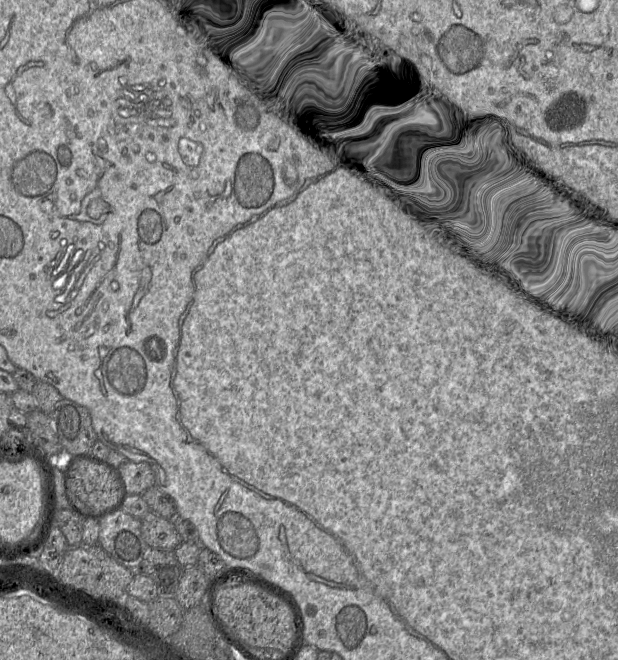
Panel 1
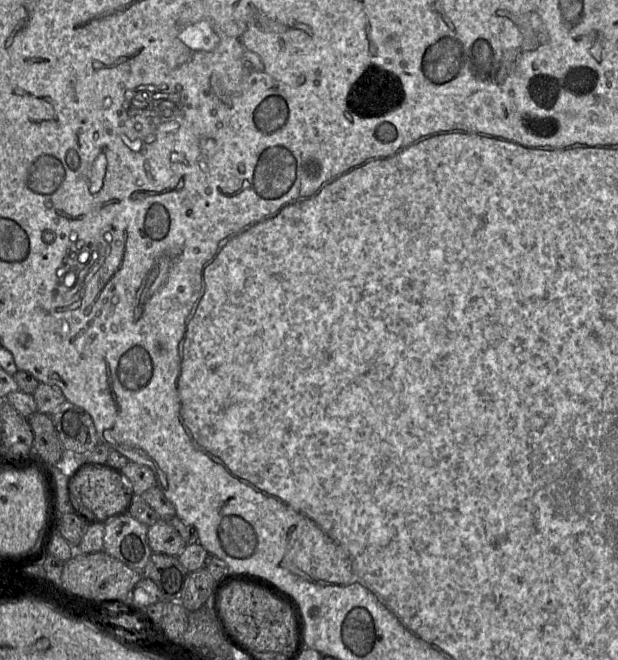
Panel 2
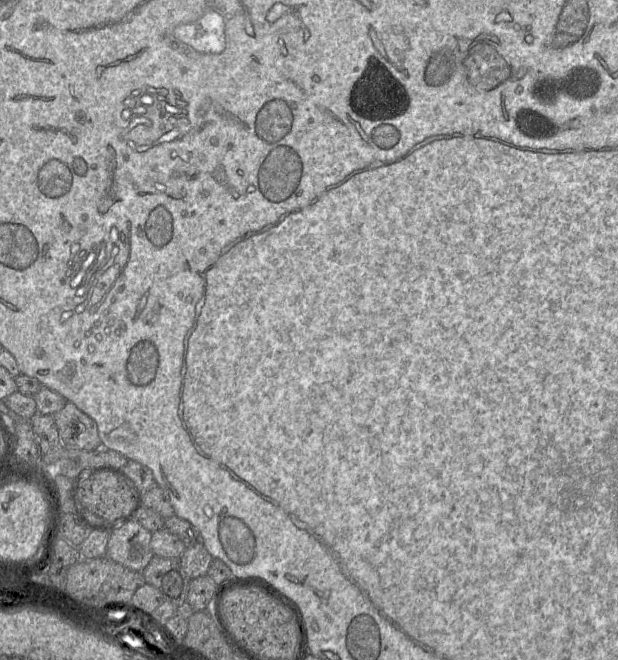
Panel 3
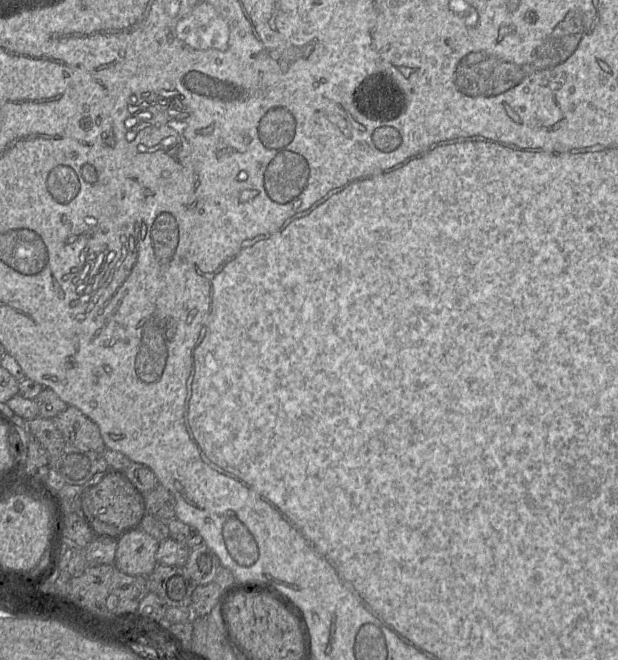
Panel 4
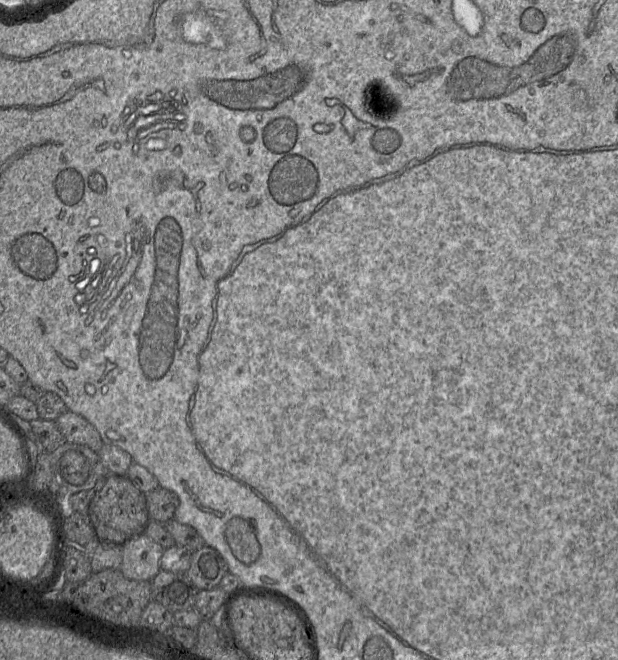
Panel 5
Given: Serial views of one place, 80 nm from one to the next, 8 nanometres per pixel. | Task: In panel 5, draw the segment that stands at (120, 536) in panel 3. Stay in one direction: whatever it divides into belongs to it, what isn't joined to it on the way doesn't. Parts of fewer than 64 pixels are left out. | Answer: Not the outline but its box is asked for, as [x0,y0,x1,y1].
[119,534,164,581]

